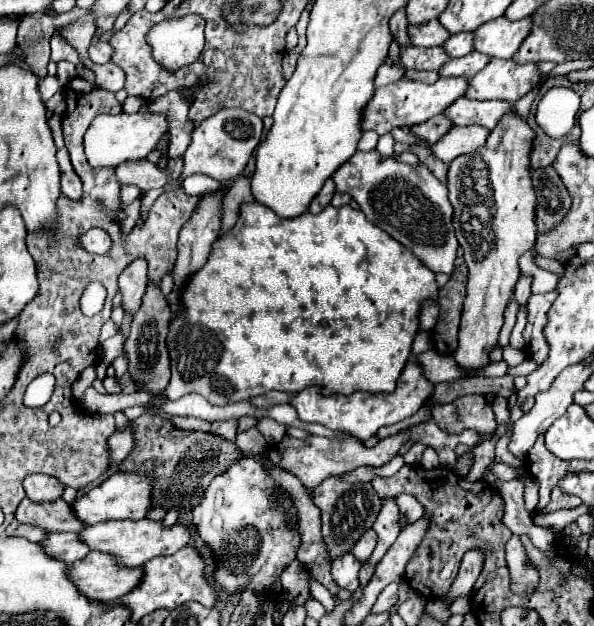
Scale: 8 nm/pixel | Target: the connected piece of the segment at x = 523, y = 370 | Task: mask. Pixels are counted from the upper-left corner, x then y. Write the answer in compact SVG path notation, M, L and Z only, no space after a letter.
M527 358L523 364L519 364L519 368L515 366L515 370L509 370L509 374L513 374L513 376L529 376L537 366L541 366L541 362L535 362L533 358Z

